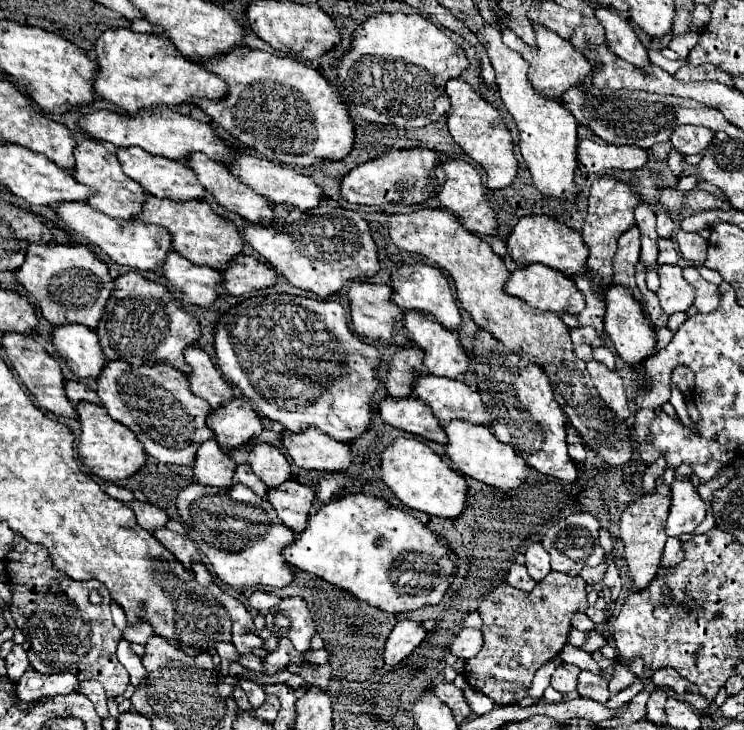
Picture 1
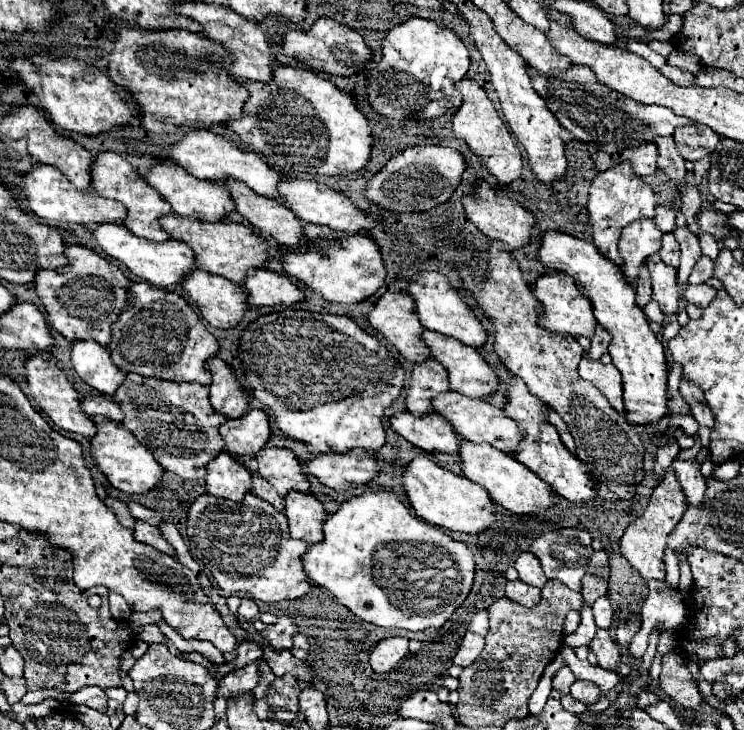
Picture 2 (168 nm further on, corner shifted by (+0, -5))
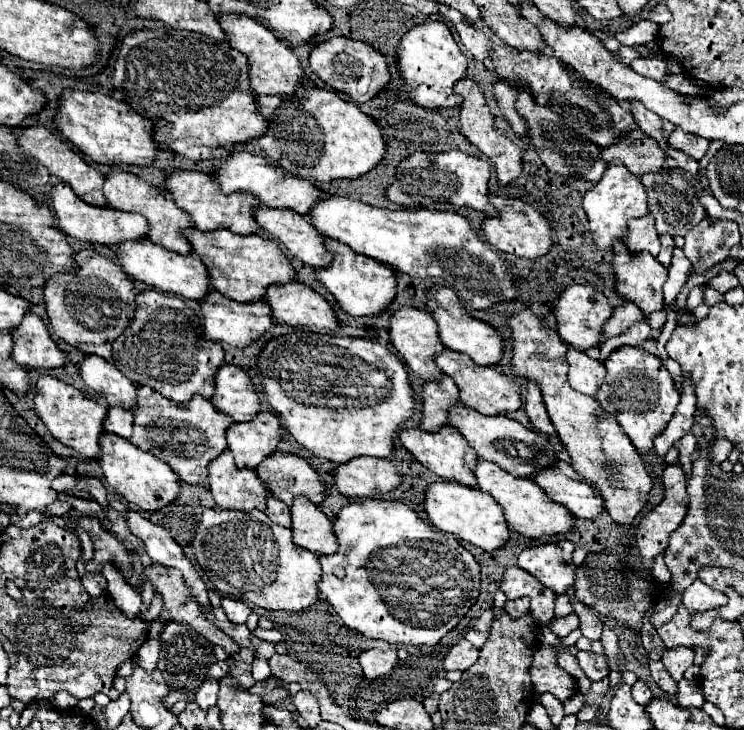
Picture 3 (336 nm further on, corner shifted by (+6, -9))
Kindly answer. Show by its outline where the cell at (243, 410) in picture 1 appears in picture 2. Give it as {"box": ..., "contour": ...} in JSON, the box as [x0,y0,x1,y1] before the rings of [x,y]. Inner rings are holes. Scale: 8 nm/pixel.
{"box":[219,409,269,455],"contour":[[[251,409],[239,419],[227,419],[219,427],[231,455],[255,455],[269,439],[269,417],[265,411]]]}

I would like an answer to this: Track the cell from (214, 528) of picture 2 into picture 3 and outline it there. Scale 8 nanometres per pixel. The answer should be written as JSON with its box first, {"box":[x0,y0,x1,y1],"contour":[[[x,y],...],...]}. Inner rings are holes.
{"box":[179,507,321,609],"contour":[[[219,507],[205,509],[205,513],[201,513],[189,541],[179,543],[179,545],[191,559],[195,559],[201,565],[195,569],[197,571],[201,569],[203,575],[215,587],[215,591],[223,597],[253,603],[263,609],[307,609],[319,601],[319,597],[317,597],[319,595],[317,583],[321,581],[319,559],[311,551],[293,545],[291,529],[271,523],[271,519],[263,511],[241,513],[241,511],[227,511],[227,509],[219,509]]]}

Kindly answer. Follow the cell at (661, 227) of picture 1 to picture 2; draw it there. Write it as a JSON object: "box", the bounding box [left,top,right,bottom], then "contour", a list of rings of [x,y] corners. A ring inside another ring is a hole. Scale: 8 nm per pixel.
{"box":[655,205,675,233],"contour":[[[659,205],[657,209],[657,215],[655,215],[655,225],[661,233],[671,233],[675,229],[675,211],[669,207],[669,205]]]}

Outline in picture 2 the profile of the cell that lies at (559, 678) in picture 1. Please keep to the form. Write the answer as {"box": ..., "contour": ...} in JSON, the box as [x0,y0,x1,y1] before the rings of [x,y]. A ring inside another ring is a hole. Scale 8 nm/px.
{"box":[553,667,575,695],"contour":[[[561,667],[553,677],[553,689],[557,689],[561,695],[567,695],[573,681],[575,681],[575,675],[571,673],[571,669],[569,667]]]}

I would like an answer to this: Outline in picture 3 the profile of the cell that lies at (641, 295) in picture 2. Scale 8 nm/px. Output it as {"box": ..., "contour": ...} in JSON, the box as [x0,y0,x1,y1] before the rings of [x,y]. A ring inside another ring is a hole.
{"box":[603,303,645,339],"contour":[[[621,303],[615,309],[613,317],[605,323],[603,337],[605,339],[607,337],[615,337],[615,335],[623,333],[627,327],[631,327],[633,323],[641,321],[641,319],[645,319],[645,315],[643,315],[643,311],[639,311],[639,307],[635,307],[635,303]]]}

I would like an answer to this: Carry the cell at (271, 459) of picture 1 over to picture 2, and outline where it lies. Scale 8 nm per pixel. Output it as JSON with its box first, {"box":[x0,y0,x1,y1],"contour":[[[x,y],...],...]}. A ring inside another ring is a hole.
{"box":[257,449,309,497],"contour":[[[263,449],[257,473],[285,497],[289,491],[309,493],[309,481],[291,449]]]}

